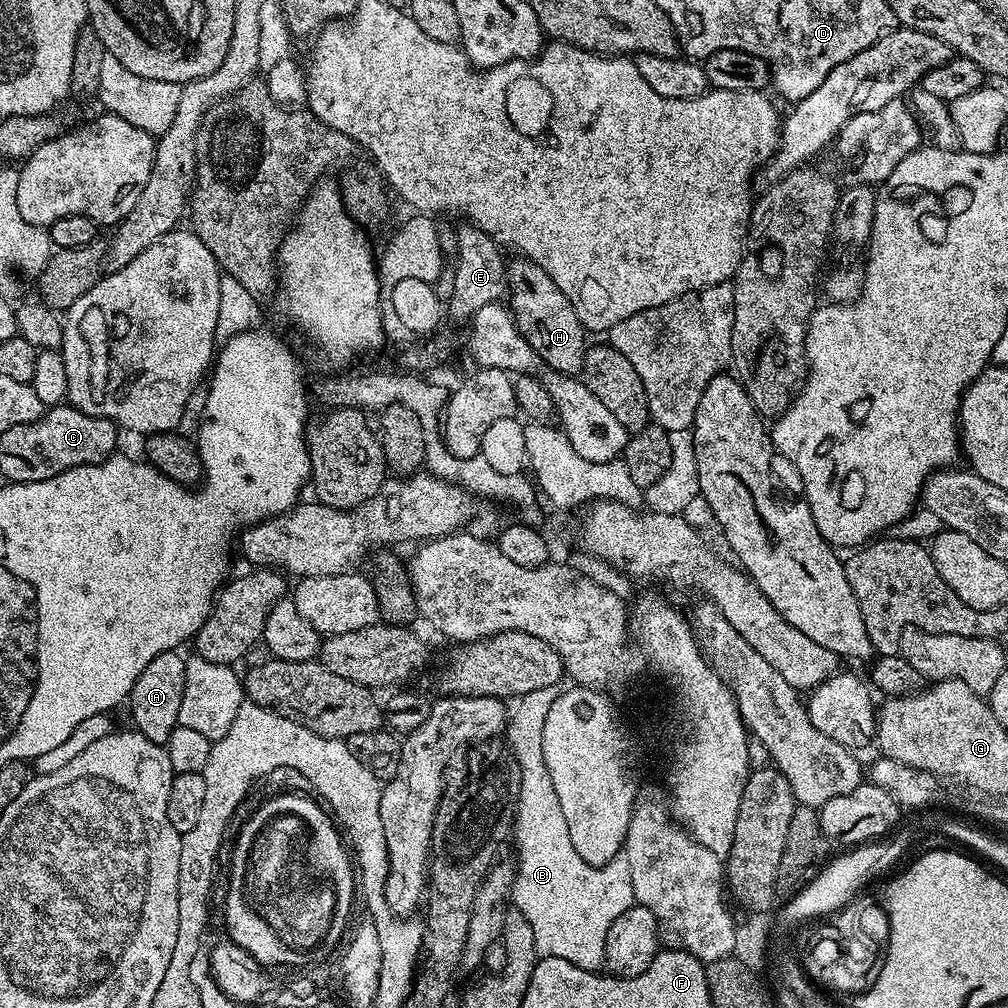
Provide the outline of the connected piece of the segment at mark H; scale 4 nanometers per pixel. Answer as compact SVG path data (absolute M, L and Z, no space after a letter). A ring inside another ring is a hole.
M512 259L516 260L507 261L506 300L517 330L540 355L547 367L568 376L583 373L586 329L578 314L574 314L574 306L570 306L566 294L562 294L562 290L554 286L554 280L533 260Z

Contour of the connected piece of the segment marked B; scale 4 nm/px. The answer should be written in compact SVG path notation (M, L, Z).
M560 684L545 686L543 690L530 690L530 694L519 697L516 705L508 708L506 721L506 743L514 754L520 771L520 793L516 799L516 818L514 821L514 840L516 836L516 881L510 889L514 897L515 911L521 912L530 922L531 928L539 933L544 920L544 912L552 916L564 916L568 919L569 932L560 940L560 948L551 948L541 943L538 948L540 956L550 958L566 958L566 962L574 962L574 966L599 969L604 964L604 947L606 934L610 926L614 926L614 918L622 914L634 903L632 883L630 882L630 866L617 858L609 864L588 864L578 858L578 850L574 850L574 842L570 842L570 830L566 826L566 818L562 815L562 802L558 802L558 794L554 790L554 782L550 782L550 770L546 770L546 754L542 754L542 729L546 727L546 714L550 714L550 706L560 697Z

